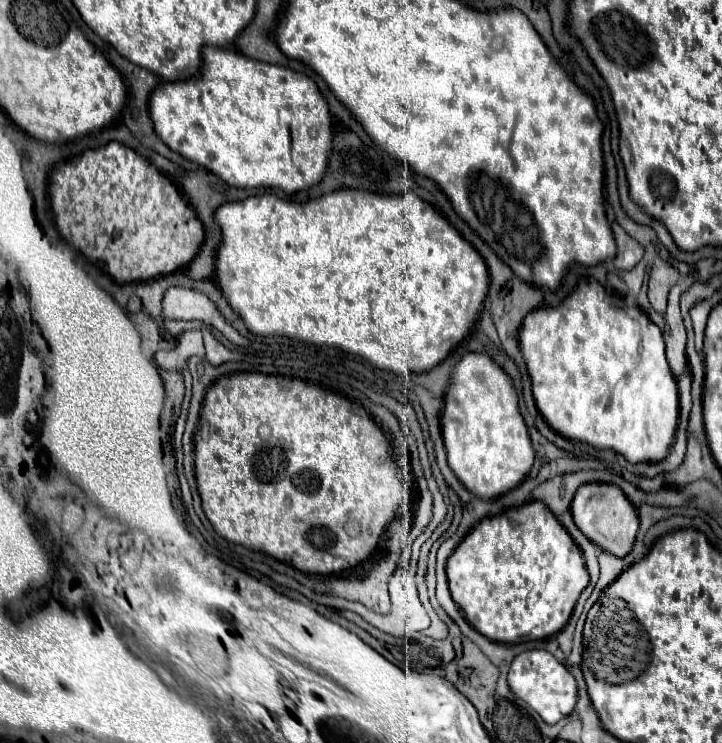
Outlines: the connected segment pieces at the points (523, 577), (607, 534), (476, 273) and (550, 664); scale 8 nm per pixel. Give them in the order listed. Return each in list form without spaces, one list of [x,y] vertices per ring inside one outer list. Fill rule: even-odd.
[[[539,500],[475,524],[449,556],[445,572],[451,596],[469,624],[489,640],[503,644],[557,634],[589,582],[579,546]]]
[[[585,484],[577,490],[571,502],[571,512],[577,528],[601,550],[613,556],[625,556],[631,552],[631,546],[639,530],[639,518],[635,506],[621,492],[621,488],[613,484]]]
[[[341,188],[329,194],[323,194],[319,198],[310,199],[299,203],[289,200],[281,200],[273,194],[265,196],[253,196],[241,202],[227,202],[221,204],[215,210],[215,222],[221,228],[221,244],[217,248],[217,262],[215,262],[215,276],[217,284],[227,298],[229,306],[243,318],[245,326],[255,336],[287,336],[287,338],[299,338],[309,344],[317,346],[333,346],[339,350],[345,350],[349,354],[361,356],[369,360],[373,366],[391,370],[397,374],[405,372],[427,372],[435,368],[441,360],[447,358],[447,354],[473,330],[479,318],[481,304],[487,294],[487,280],[485,274],[485,262],[481,262],[481,256],[477,250],[465,242],[457,230],[427,202],[423,202],[415,194],[375,194],[365,190],[353,190],[353,188]]]
[[[527,650],[513,658],[507,682],[511,692],[527,702],[547,724],[557,724],[561,718],[569,716],[577,702],[577,684],[569,670],[547,650]]]

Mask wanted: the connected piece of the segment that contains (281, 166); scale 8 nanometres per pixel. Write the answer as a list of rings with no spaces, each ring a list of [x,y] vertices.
[[[207,46],[203,48],[203,64],[197,76],[191,76],[187,80],[177,80],[177,82],[161,82],[151,98],[149,98],[149,116],[153,120],[153,130],[155,134],[177,154],[181,154],[183,158],[197,162],[199,166],[211,170],[213,174],[217,174],[221,180],[225,180],[231,186],[237,188],[279,188],[283,192],[299,192],[305,188],[311,188],[313,184],[321,182],[325,168],[327,168],[327,156],[331,150],[331,114],[327,108],[325,98],[319,94],[317,86],[313,80],[307,80],[305,74],[295,72],[291,68],[283,68],[283,66],[275,66],[275,64],[267,64],[267,62],[259,62],[259,60],[251,60],[245,58],[243,54],[239,54],[237,50],[231,48],[213,48]]]

